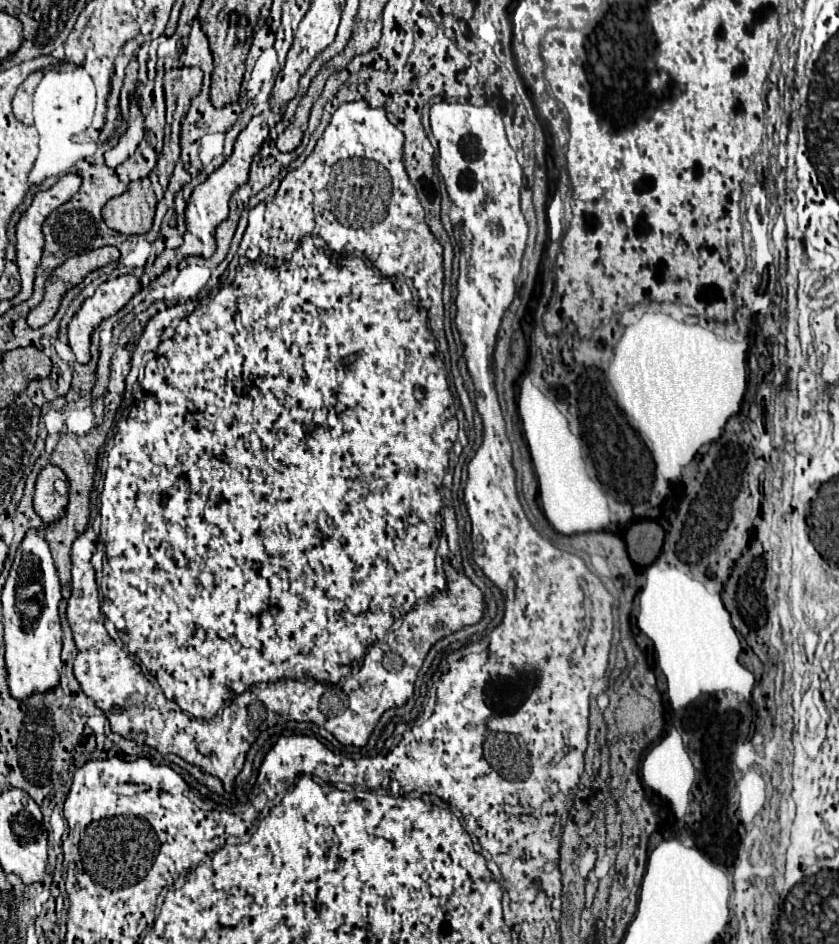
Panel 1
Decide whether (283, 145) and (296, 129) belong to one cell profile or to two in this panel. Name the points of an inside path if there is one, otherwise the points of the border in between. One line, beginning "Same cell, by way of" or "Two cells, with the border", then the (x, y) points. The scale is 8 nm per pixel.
Same cell, by way of (292, 138)

